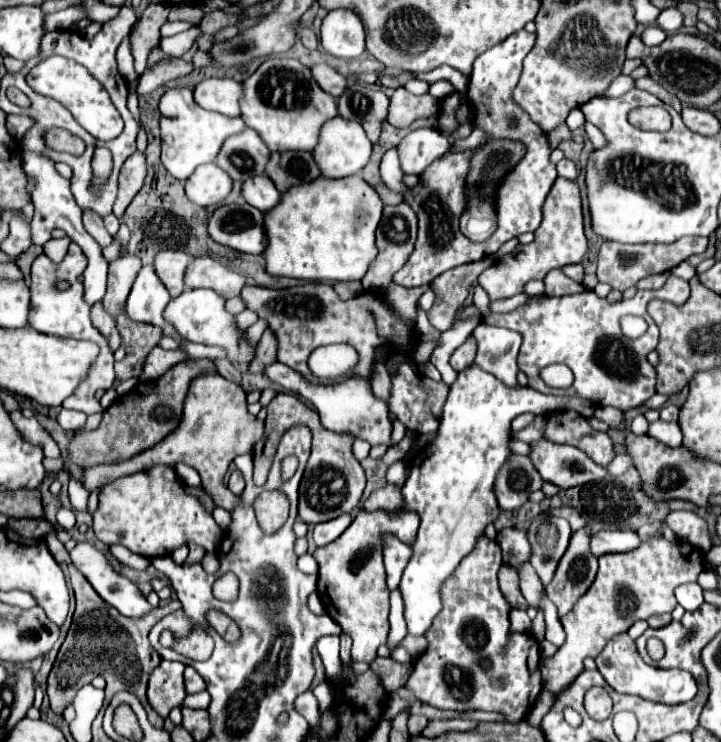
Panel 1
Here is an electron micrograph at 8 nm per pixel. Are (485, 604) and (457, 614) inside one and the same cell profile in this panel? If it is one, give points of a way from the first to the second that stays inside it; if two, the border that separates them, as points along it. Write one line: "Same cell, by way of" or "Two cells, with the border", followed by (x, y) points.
Same cell, by way of (471, 611)

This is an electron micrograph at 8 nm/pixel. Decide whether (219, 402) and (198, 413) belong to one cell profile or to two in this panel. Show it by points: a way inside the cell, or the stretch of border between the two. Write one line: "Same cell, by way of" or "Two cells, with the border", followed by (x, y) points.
Same cell, by way of (208, 405)

